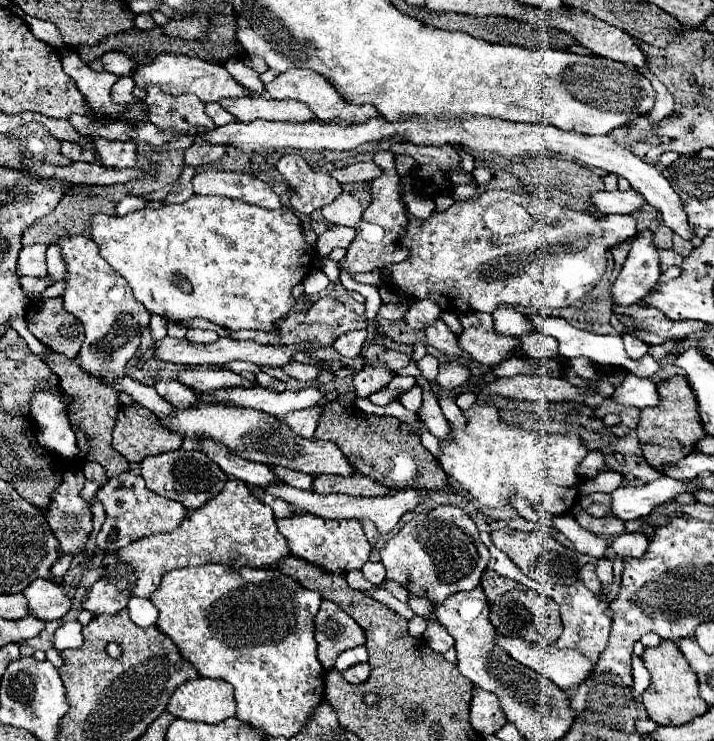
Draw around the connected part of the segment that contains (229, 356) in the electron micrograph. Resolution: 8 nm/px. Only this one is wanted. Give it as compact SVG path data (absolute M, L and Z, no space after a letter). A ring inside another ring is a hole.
M165 336L159 346L157 346L157 356L165 362L175 362L175 364L205 364L205 366L219 366L223 362L231 362L231 360L247 360L253 364L267 364L267 366L283 366L287 362L291 362L293 352L301 352L301 346L269 346L269 344L257 344L257 342L249 342L249 340L231 340L231 338L219 338L213 344L193 344L187 338L171 338Z

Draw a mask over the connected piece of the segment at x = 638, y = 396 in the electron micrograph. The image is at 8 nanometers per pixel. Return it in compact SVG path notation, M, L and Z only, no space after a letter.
M615 370L623 374L623 380L615 386L615 392L611 394L611 400L621 406L635 406L635 408L647 408L659 404L659 394L655 384L649 378L639 378L627 370Z

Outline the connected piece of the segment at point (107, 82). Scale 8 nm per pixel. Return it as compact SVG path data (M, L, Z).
M73 52L73 56L61 56L63 70L77 82L77 88L85 94L89 106L105 114L109 118L119 118L125 112L125 104L117 104L111 98L111 84L119 80L119 76L109 72L95 72L83 64L83 60Z

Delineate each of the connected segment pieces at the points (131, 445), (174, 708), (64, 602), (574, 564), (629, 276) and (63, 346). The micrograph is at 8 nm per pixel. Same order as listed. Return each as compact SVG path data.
M131 404L119 410L113 428L113 448L127 462L141 462L145 456L179 450L183 438L161 428L151 412L141 404Z
M197 678L183 682L171 696L167 708L169 714L183 720L217 724L235 716L233 688L225 680Z
M37 578L25 588L25 598L33 616L49 622L59 620L71 610L71 598L63 590L63 584Z
M495 530L491 534L491 540L531 580L553 582L553 584L561 584L561 586L569 586L577 580L577 572L579 572L577 552L559 544L551 534L545 534L545 532L529 532L527 534L527 532L519 532L519 530Z
M643 230L633 238L629 256L613 284L613 302L621 306L637 304L657 284L661 260L653 242L653 232Z
M39 298L27 304L29 330L51 350L77 358L83 344L83 324L63 308L61 298Z

